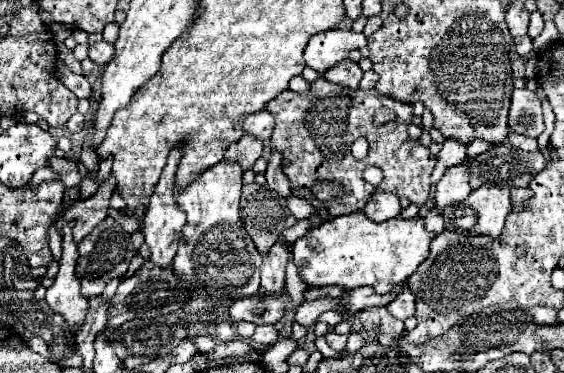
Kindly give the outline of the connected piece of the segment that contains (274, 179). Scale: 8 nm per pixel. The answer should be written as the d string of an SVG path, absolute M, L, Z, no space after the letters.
M271 150L265 178L267 178L267 186L271 186L281 196L289 198L291 196L291 186L289 186L289 180L285 178L285 174L281 172L281 162L283 162L283 154L279 154L277 150Z

